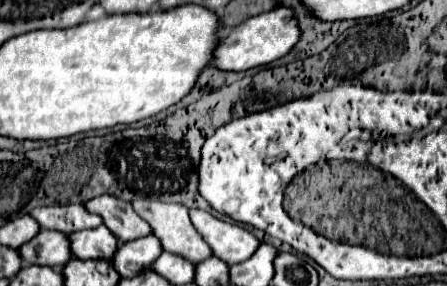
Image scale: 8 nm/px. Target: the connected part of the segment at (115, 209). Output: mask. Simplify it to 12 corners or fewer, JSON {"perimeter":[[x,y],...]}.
{"perimeter":[[113,195],[85,203],[121,241],[151,235],[151,227]]}

